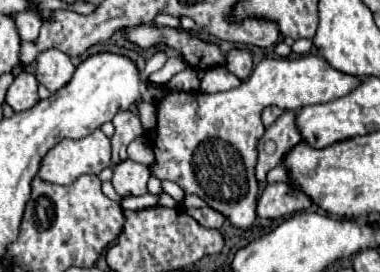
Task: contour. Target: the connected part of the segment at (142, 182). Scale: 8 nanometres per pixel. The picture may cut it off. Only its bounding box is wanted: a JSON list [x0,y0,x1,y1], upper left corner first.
[113,162,149,196]

